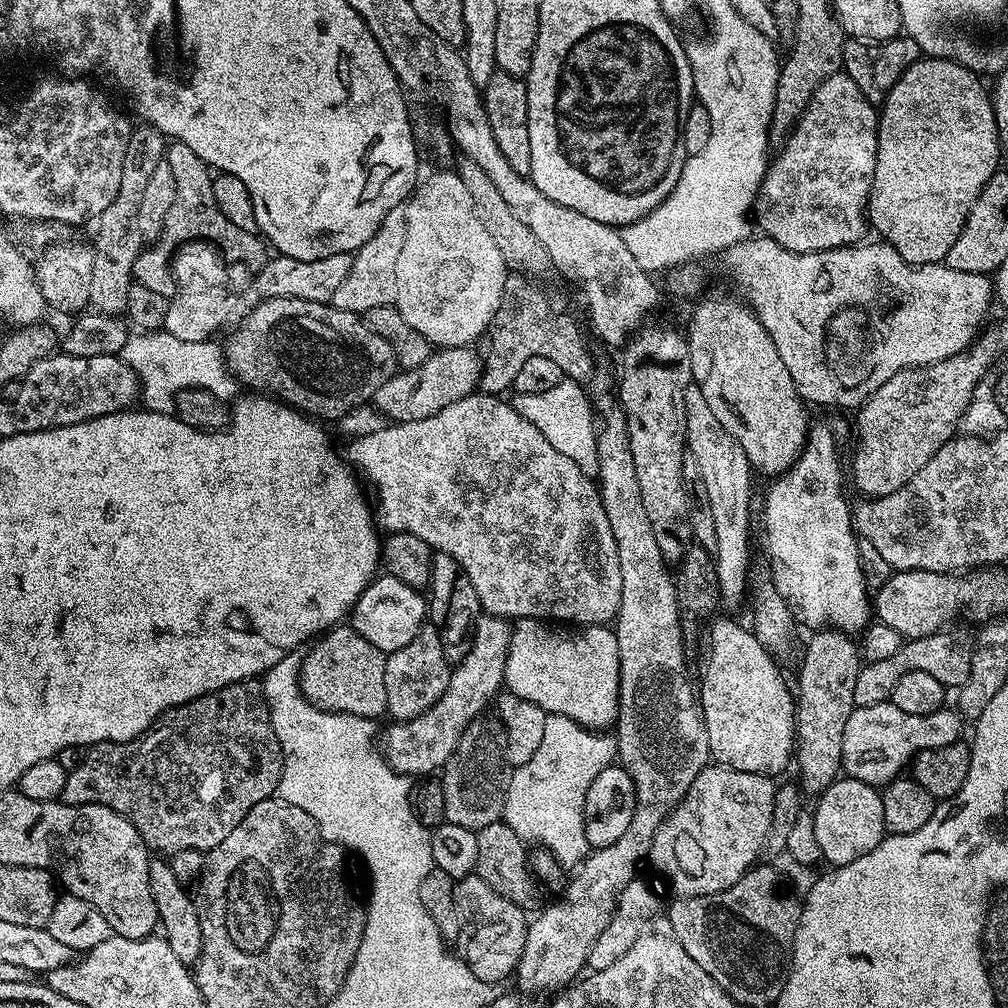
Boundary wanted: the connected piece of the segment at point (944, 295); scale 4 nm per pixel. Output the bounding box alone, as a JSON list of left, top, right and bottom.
[722,234,994,410]

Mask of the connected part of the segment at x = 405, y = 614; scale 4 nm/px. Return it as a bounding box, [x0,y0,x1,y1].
[350,574,426,654]

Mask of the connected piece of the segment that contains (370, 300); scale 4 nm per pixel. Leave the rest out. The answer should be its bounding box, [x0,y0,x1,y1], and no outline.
[331,203,407,314]

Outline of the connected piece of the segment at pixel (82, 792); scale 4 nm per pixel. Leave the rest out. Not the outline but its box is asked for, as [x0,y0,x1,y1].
[62,682,284,854]

